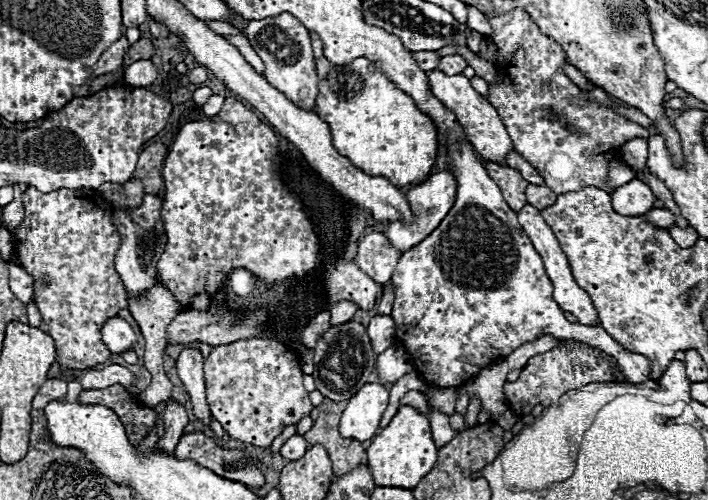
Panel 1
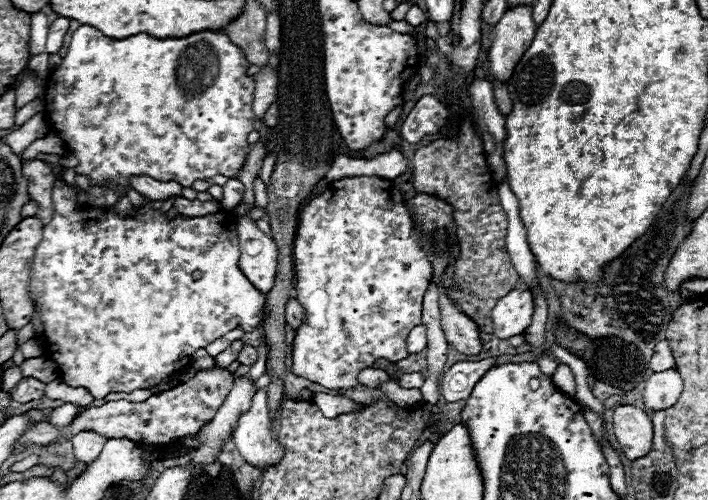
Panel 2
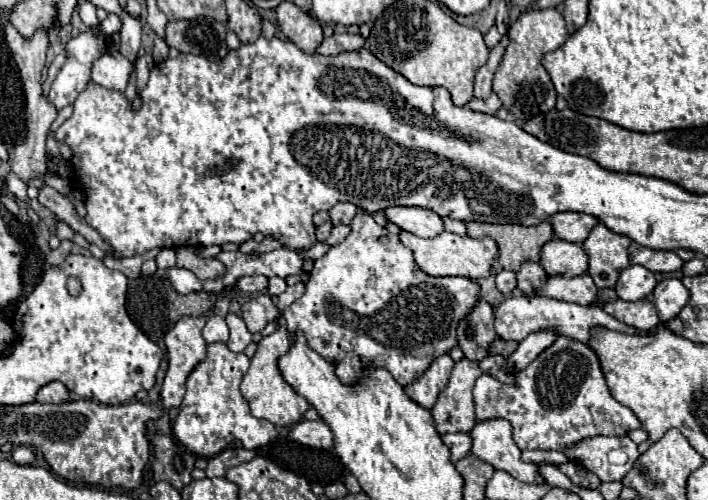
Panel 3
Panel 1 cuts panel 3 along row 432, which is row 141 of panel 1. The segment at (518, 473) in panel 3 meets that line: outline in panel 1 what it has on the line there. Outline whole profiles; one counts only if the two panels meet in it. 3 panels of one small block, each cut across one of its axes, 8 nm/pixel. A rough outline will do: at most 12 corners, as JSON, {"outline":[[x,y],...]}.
{"outline":[[428,72],[476,154],[506,162],[514,150],[496,108],[462,74]]}

